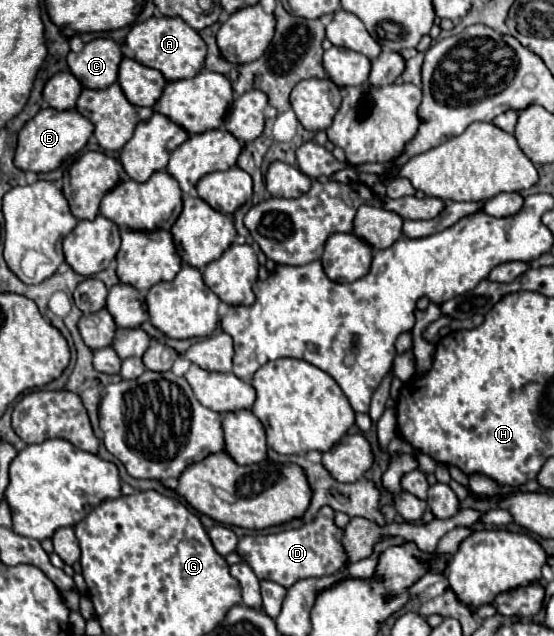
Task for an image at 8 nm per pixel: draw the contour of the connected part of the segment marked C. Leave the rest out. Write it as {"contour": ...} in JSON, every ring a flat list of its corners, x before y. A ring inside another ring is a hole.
{"contour":[[94,39,84,45,82,51,68,53,70,73,88,89,106,89,116,83,118,65,122,53,116,41,112,39]]}

